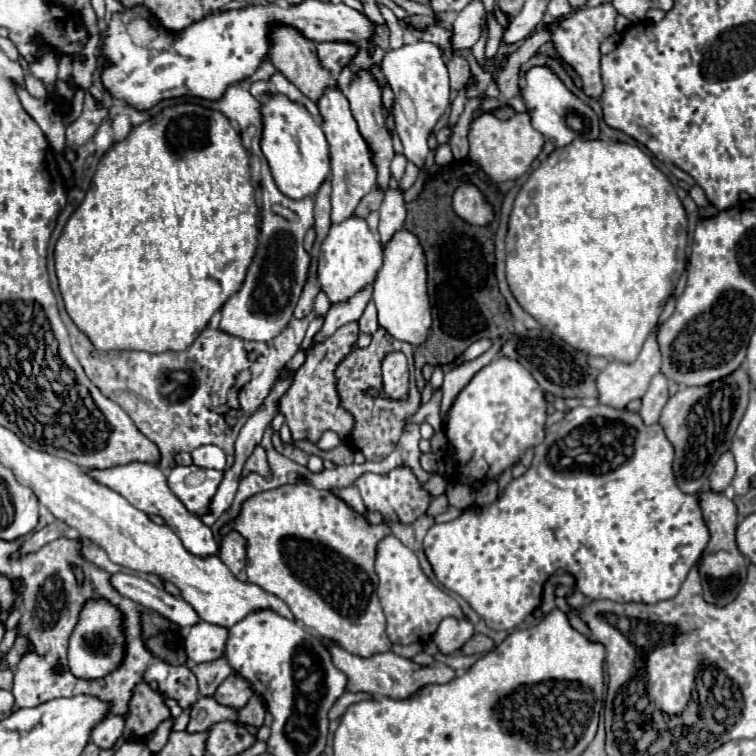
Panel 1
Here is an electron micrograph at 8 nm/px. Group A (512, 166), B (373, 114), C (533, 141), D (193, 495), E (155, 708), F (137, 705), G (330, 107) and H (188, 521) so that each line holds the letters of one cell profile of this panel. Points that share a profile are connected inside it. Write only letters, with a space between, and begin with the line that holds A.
A C
B
D
E F
G
H

